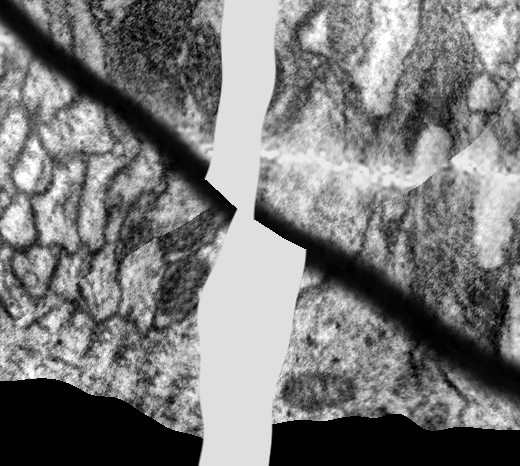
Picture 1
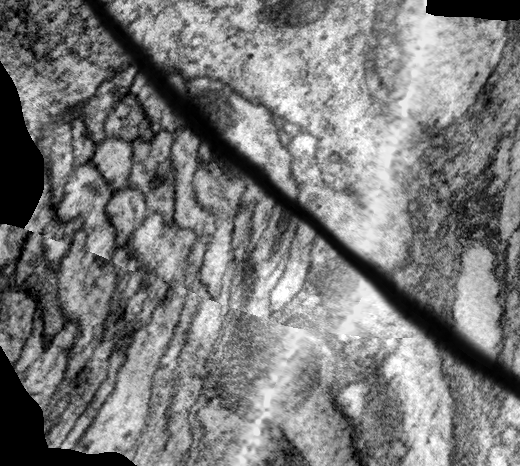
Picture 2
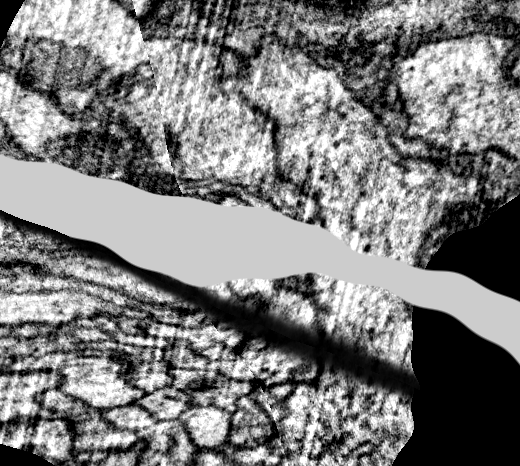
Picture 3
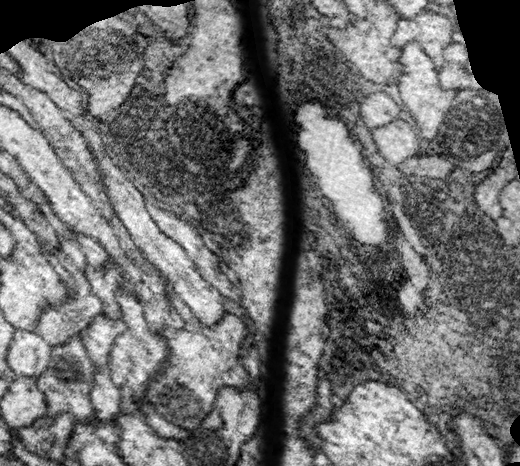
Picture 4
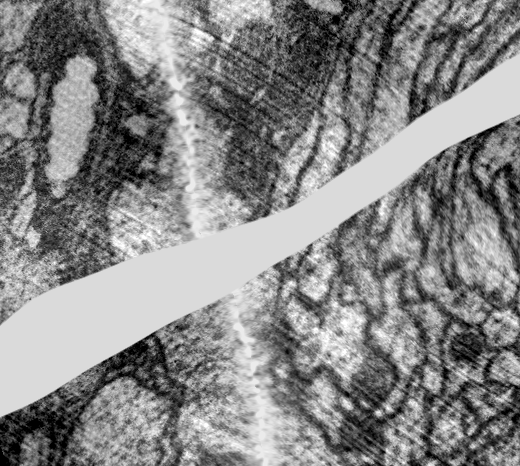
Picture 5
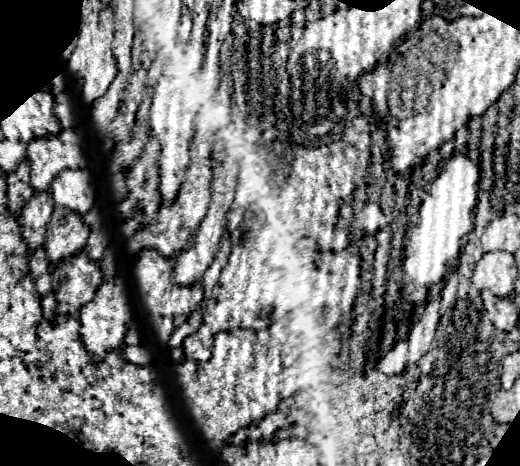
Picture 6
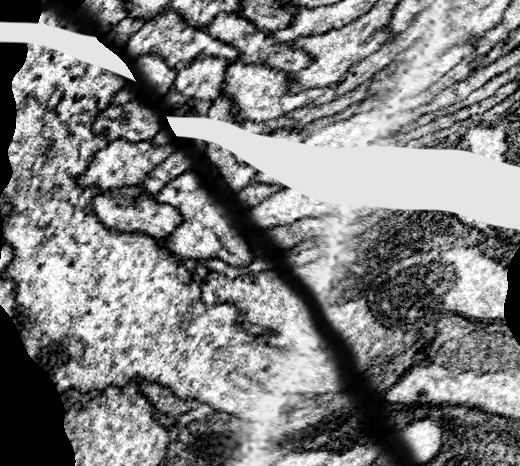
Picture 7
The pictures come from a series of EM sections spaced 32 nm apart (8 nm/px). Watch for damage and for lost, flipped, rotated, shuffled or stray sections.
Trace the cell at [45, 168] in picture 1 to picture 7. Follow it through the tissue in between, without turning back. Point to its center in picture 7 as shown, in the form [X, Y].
[204, 78]

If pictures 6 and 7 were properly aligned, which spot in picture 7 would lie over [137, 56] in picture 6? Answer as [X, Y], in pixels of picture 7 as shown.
[372, 80]

